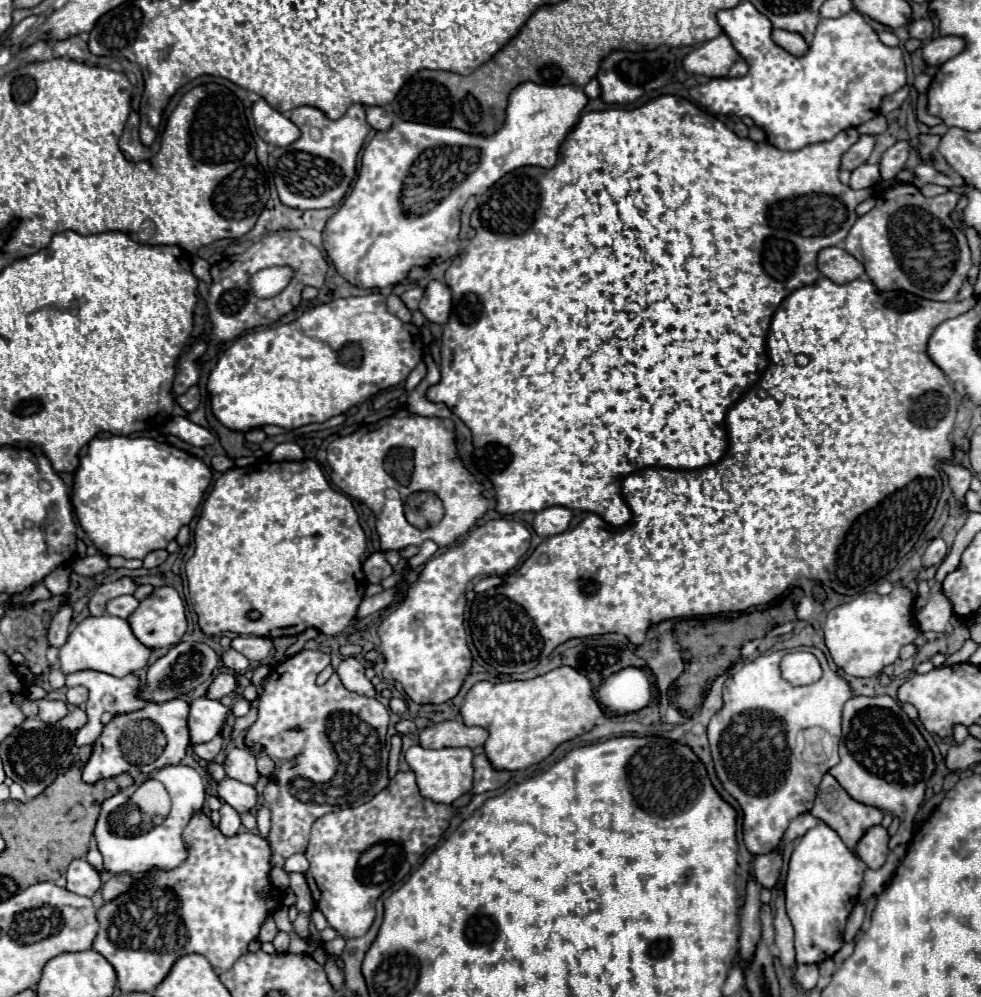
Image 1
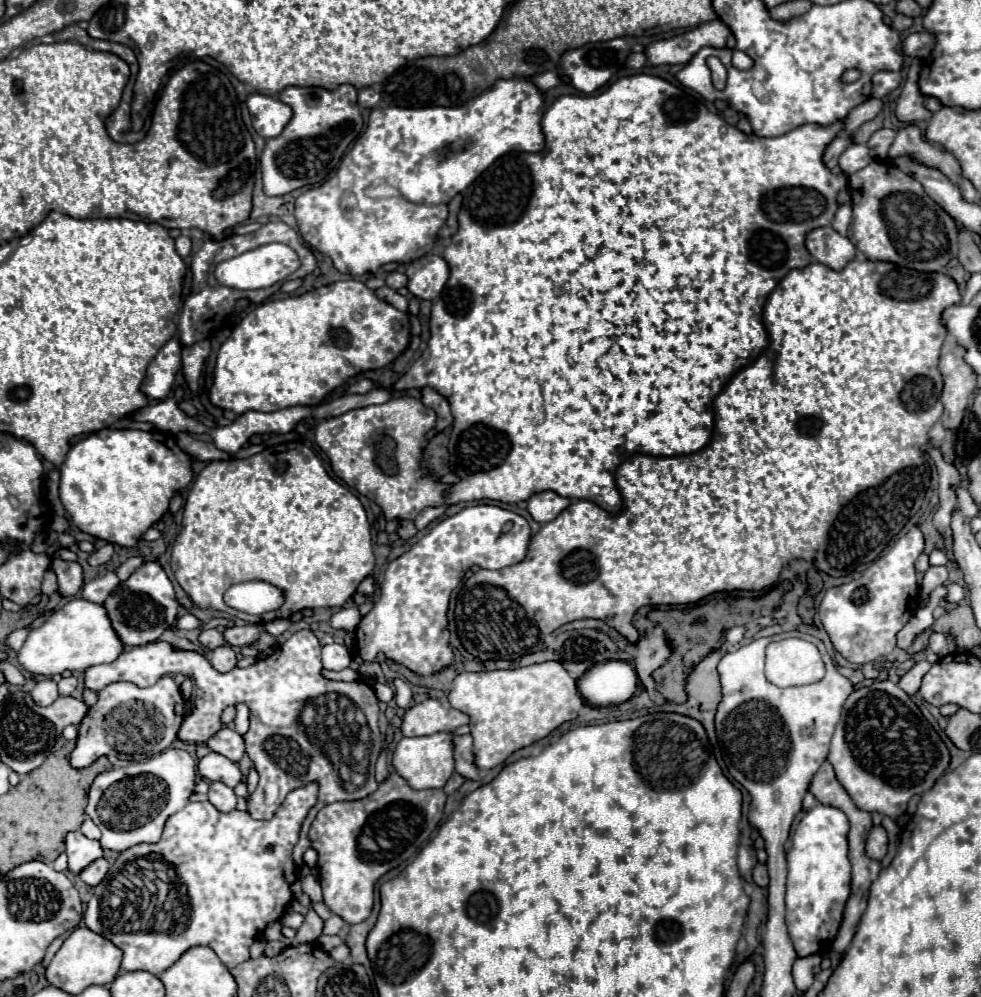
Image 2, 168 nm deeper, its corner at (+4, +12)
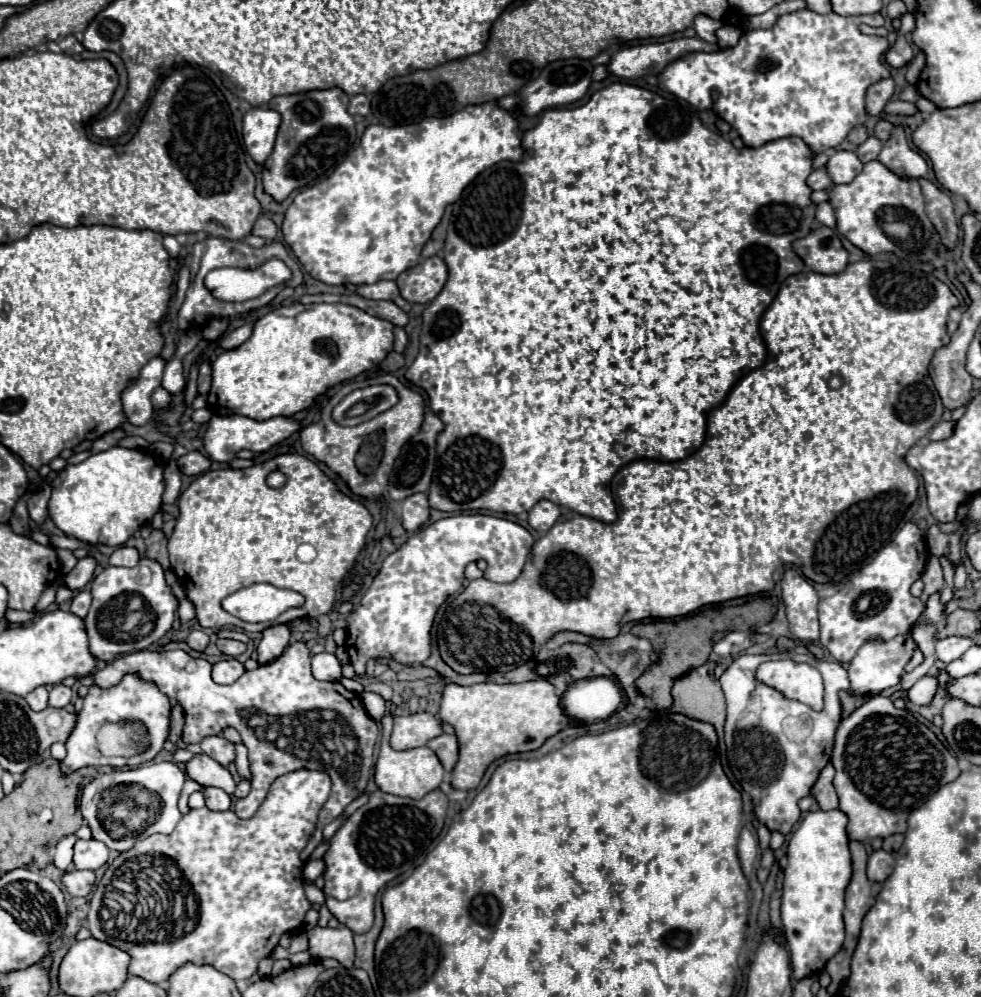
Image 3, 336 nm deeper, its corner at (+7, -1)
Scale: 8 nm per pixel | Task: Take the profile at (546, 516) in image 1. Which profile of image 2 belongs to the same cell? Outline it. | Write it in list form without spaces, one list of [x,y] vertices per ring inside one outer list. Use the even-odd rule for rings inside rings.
[[[541,492],[529,498],[529,514],[535,522],[545,524],[551,522],[553,518],[557,518],[557,514],[561,514],[561,510],[565,510],[569,506],[569,500],[555,494],[555,492]]]

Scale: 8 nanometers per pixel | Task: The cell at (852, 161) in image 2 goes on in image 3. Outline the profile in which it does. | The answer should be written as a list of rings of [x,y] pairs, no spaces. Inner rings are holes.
[[[836,151],[828,161],[826,161],[826,173],[828,177],[838,185],[838,183],[850,183],[858,171],[862,171],[862,163],[854,151]]]

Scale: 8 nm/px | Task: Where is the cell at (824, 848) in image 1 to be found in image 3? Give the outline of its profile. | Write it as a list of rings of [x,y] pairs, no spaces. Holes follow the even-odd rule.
[[[840,809],[808,811],[788,843],[788,865],[784,869],[782,925],[792,953],[796,979],[824,969],[844,943],[844,891],[852,877],[852,861],[846,835],[848,817]]]

